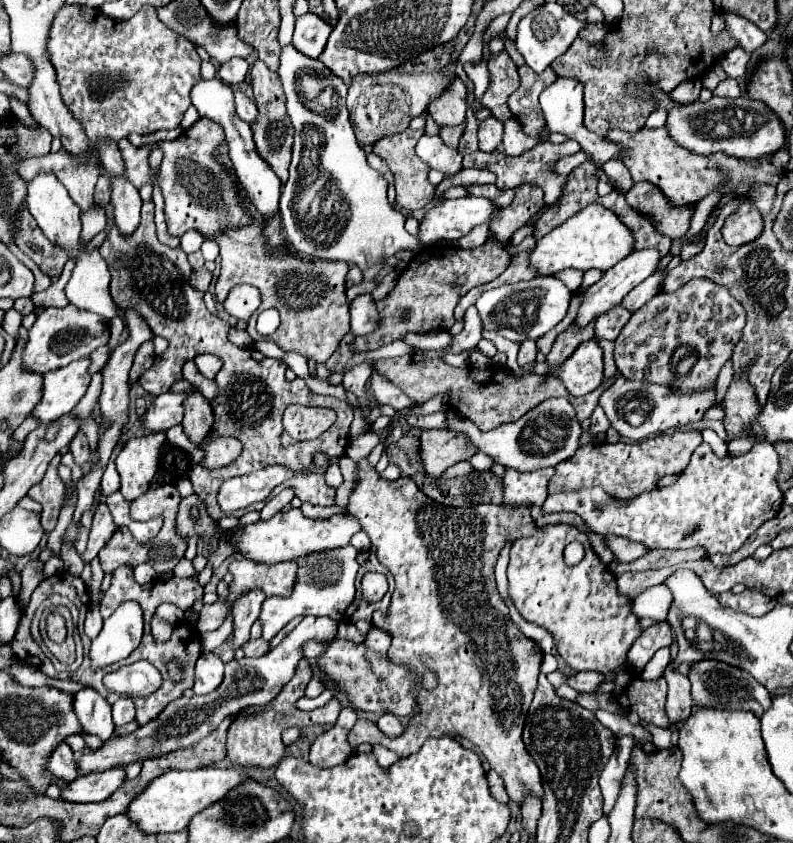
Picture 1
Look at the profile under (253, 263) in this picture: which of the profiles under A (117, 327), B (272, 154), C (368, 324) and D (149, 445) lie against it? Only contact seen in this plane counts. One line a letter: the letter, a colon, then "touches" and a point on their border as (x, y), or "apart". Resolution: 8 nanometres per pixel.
A: apart
B: apart
C: touches (349, 316)
D: apart

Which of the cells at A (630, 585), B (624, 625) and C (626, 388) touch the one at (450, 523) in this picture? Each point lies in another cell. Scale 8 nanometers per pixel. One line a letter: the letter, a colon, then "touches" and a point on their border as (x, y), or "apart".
A: apart
B: touches (526, 537)
C: apart

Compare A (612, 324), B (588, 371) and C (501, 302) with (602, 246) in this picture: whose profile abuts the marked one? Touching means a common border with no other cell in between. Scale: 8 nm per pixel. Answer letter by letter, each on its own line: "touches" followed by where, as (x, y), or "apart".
A: apart
B: apart
C: touches (546, 275)

